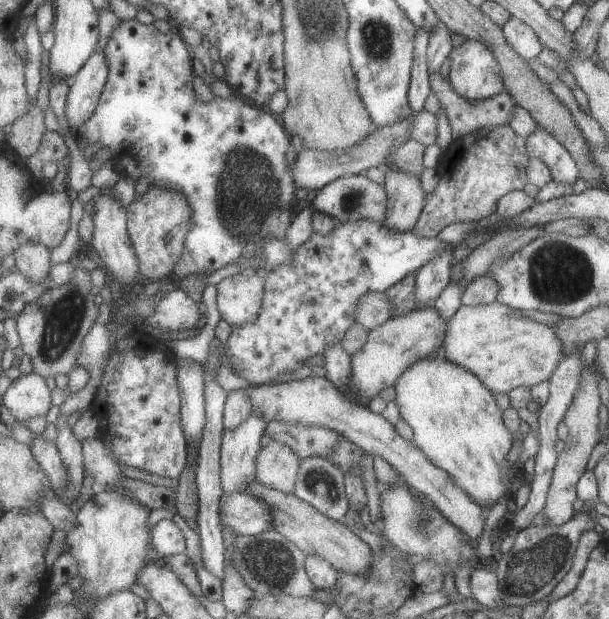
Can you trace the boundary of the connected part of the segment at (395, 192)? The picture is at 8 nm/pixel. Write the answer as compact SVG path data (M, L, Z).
M396 167L383 169L386 177L383 186L388 195L388 209L383 223L394 231L412 231L422 213L422 207L426 205L420 178Z

